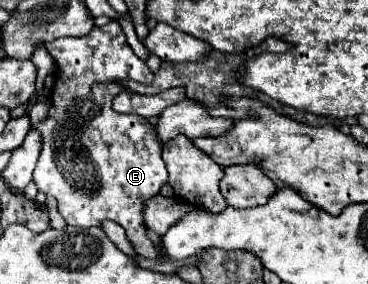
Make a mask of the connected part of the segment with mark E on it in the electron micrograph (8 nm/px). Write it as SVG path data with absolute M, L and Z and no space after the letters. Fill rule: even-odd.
M110 21L104 27L94 27L92 33L84 37L60 37L46 43L46 49L54 57L58 71L52 89L52 107L48 117L36 127L44 143L38 165L34 169L34 183L38 185L38 191L56 197L58 211L68 225L92 227L100 225L102 219L112 219L126 229L126 235L132 241L136 253L148 259L156 259L158 249L146 237L142 223L142 203L156 195L168 181L168 171L160 157L162 145L156 135L156 127L150 125L146 117L124 115L112 109L114 97L126 89L122 83L124 79L148 85L154 81L154 73L142 59L132 53L130 45L126 43L126 35L116 21Z

